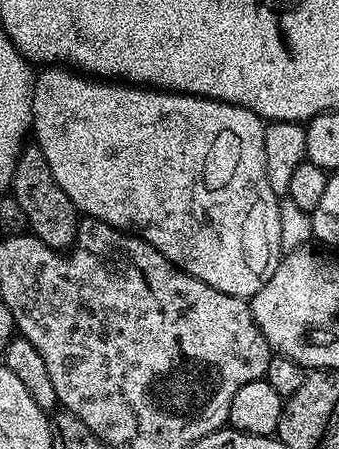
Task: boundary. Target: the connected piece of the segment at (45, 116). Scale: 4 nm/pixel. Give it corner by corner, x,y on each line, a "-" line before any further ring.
47,67
42,71
44,73
40,72
35,78
31,104
33,141
45,155
45,163
49,163
53,179
57,179
57,187
61,187
61,191
69,195
80,214
101,219
124,233
135,234
146,245
161,251
161,255
165,255
169,263
201,279
201,283
209,283
209,287
225,291
225,295
250,299
257,291
261,291
261,287
265,287
265,283
269,283
273,271
277,271
281,256
281,219
280,198
273,191
273,187
269,187
269,179
265,175
265,122
262,117
245,107
237,107
224,101
194,97
188,93
169,93
166,89
116,83
111,79
96,79
70,67

